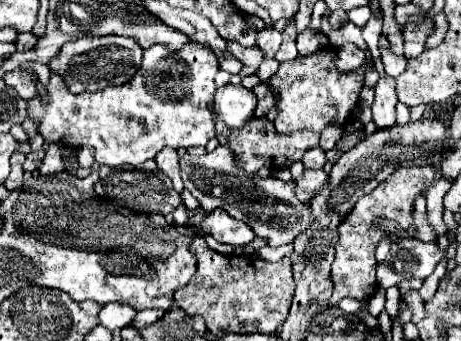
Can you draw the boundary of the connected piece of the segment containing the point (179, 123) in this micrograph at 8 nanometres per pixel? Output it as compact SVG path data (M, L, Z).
M187 42L179 50L171 50L165 44L153 44L143 52L141 68L133 76L133 80L121 86L107 86L97 92L81 92L71 94L59 74L51 74L51 82L47 86L49 104L39 104L39 98L29 100L29 116L39 120L39 134L47 142L61 142L69 148L93 146L97 152L97 162L105 166L139 166L149 158L155 158L157 152L165 146L169 148L189 148L189 146L207 146L207 142L215 136L215 122L211 118L215 74L219 72L219 60L215 52L207 44Z

